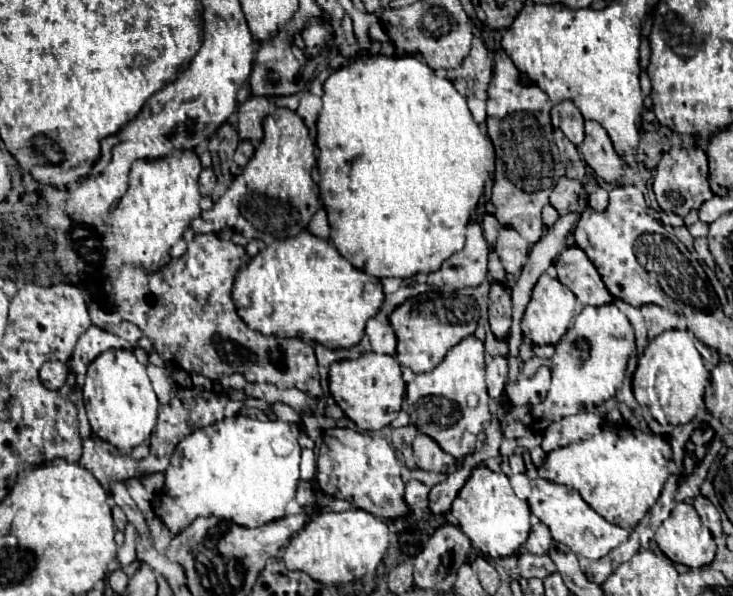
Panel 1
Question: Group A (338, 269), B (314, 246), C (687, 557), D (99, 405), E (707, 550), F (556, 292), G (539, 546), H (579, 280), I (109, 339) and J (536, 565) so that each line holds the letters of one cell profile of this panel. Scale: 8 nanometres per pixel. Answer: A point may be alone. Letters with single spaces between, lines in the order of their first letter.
A B
C E
D
F
G
H
I
J

